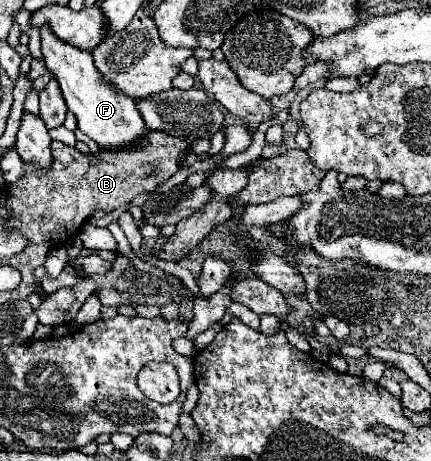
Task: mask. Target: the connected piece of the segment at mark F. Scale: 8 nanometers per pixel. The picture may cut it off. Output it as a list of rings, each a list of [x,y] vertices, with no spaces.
[[[46,24],[42,26],[40,36],[46,68],[60,84],[68,110],[76,116],[78,128],[88,138],[92,138],[100,148],[126,148],[134,144],[142,134],[146,134],[146,124],[136,108],[136,100],[122,96],[122,92],[114,90],[102,80],[102,74],[96,72],[92,64],[90,52],[62,42]]]

